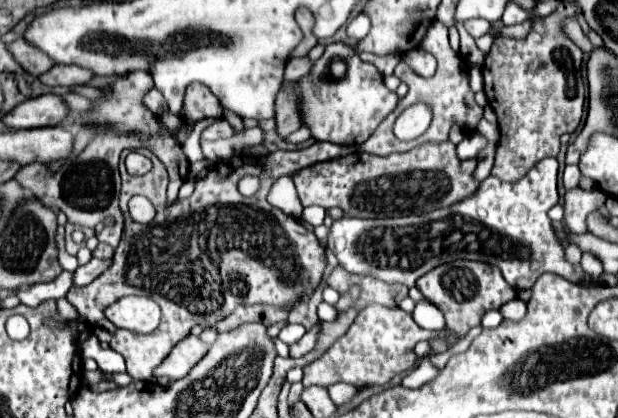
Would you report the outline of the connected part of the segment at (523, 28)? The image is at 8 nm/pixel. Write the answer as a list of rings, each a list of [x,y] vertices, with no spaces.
[[[521,22],[521,24],[515,24],[515,26],[505,26],[501,30],[503,36],[513,36],[513,38],[523,38],[523,36],[527,36],[527,32],[529,32],[529,22]]]

